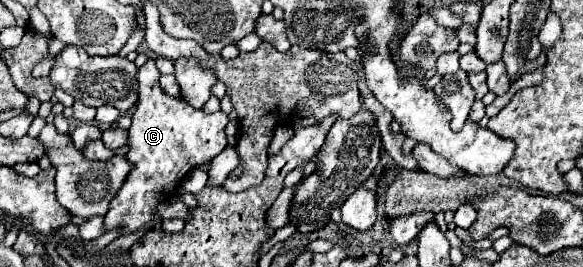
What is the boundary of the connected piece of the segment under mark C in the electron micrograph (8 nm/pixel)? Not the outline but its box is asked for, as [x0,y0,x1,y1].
[105,58,229,234]

